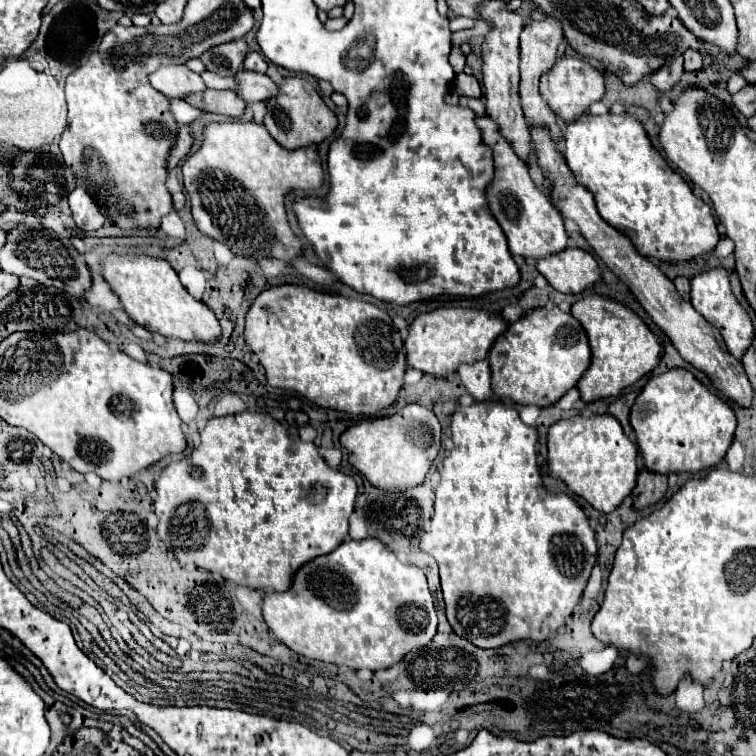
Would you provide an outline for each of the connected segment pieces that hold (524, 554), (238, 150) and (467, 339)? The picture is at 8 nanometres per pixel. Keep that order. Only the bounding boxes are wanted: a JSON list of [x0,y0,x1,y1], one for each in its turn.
[[420,399,596,647],[182,119,324,261],[404,307,508,377]]

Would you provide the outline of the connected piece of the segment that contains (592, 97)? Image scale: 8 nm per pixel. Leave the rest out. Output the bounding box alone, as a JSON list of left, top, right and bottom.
[540,55,604,123]

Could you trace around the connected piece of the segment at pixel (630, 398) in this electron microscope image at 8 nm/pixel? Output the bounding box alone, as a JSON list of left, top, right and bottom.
[608,393,638,439]

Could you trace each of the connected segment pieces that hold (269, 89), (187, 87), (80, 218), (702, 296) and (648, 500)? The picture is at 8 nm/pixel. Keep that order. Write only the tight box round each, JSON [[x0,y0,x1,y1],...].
[[234,71,276,103],[150,65,206,99],[68,187,104,231],[690,267,754,359],[632,467,668,509]]

